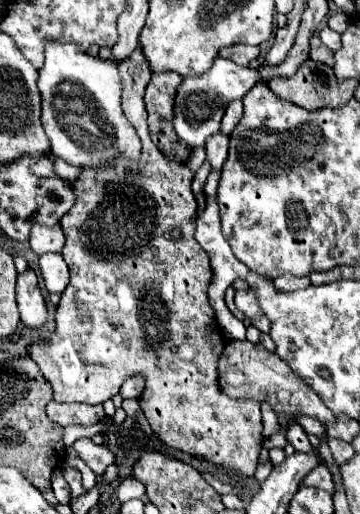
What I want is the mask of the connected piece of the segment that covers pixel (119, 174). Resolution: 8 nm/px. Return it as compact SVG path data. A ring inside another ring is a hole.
M139 48L127 58L123 60L123 64L119 64L119 76L123 80L123 100L121 100L121 108L125 118L131 122L131 126L137 130L137 136L141 138L141 158L137 162L133 160L125 160L125 158L115 158L107 164L101 164L99 170L89 170L83 168L79 178L71 184L71 190L75 192L75 204L71 206L71 210L61 218L61 228L65 232L65 246L63 246L63 258L69 264L71 270L71 282L65 288L65 292L61 294L61 302L57 306L57 314L55 314L55 334L51 334L51 338L47 340L45 346L33 344L29 346L29 356L39 364L43 376L49 380L49 384L53 386L53 400L55 402L83 402L83 404L103 404L105 400L113 398L121 384L135 374L141 374L145 378L145 390L139 396L139 404L141 410L147 418L147 422L151 424L153 432L169 446L175 450L183 450L187 454L193 456L201 456L207 462L213 462L217 466L223 466L227 470L233 470L239 476L253 476L255 468L257 468L257 460L259 460L259 452L261 452L261 430L263 430L263 422L261 422L261 410L259 404L251 402L251 400L231 400L229 396L223 396L223 392L219 392L217 386L217 358L219 352L225 346L225 340L221 338L221 330L215 322L215 312L209 306L207 300L207 288L211 282L211 266L209 266L209 256L199 248L199 244L193 240L195 234L195 220L197 220L197 202L193 198L191 192L191 180L193 180L193 172L185 166L185 164L177 164L177 162L167 162L159 148L151 142L149 138L149 130L147 130L147 110L145 110L145 102L143 102L143 92L145 86L149 84L151 72L147 68L147 60L143 60Z

